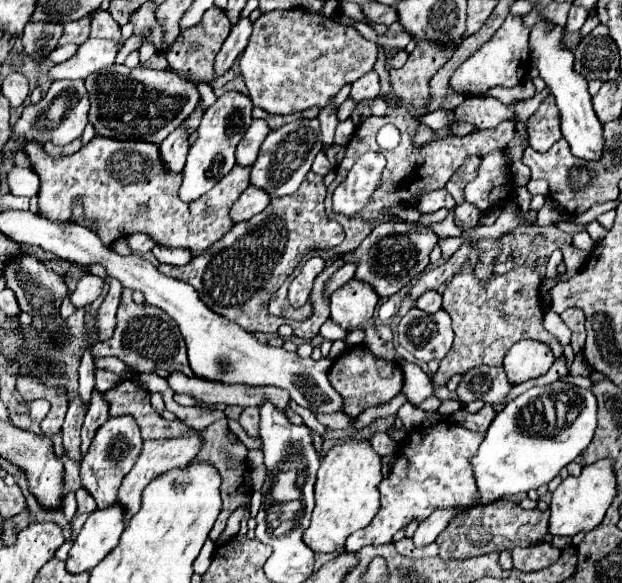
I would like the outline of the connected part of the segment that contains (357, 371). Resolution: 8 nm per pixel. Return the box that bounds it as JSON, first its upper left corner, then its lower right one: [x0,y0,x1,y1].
[328,346,402,418]

